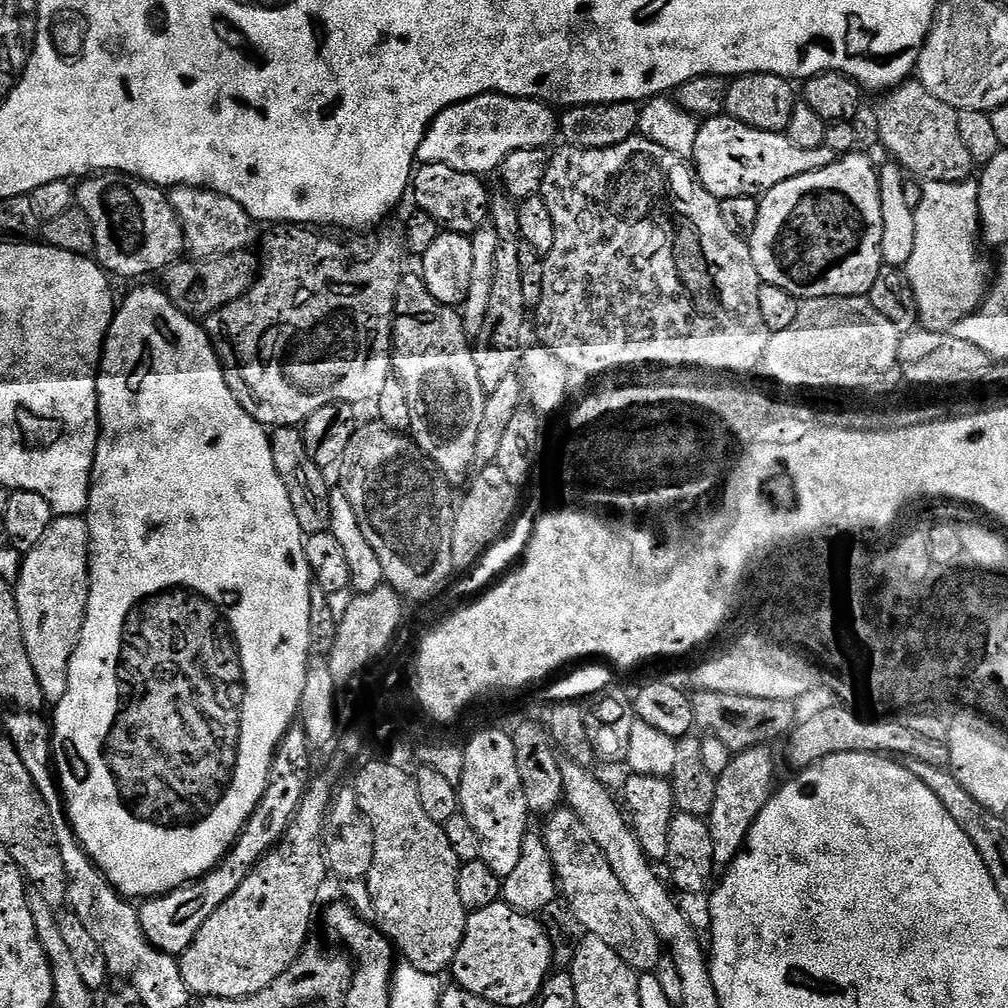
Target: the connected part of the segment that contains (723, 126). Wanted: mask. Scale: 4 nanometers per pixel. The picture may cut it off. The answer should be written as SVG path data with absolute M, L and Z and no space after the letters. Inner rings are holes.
M709 116L701 123L692 151L694 171L706 191L720 200L745 194L769 192L778 182L786 182L798 174L822 170L838 155L827 144L819 148L803 148L784 132L767 132L751 128L732 116ZM696 160L696 164L695 164Z

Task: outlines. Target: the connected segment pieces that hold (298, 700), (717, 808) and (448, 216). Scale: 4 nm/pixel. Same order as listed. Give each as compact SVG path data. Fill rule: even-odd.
M156 287L156 288L136 288L136 289L134 289L134 290L133 290L133 292L132 292L132 293L130 293L130 294L129 294L129 296L128 296L128 297L126 297L126 298L125 298L125 300L124 300L124 304L123 304L123 300L122 300L122 303L121 303L121 304L120 304L120 305L119 305L119 307L117 307L117 309L116 309L116 314L115 314L115 316L113 316L113 318L112 318L112 325L111 325L111 326L110 326L110 330L109 330L109 331L108 331L108 338L107 338L107 340L105 340L105 342L104 342L104 355L103 355L103 356L101 356L101 357L100 357L100 370L99 370L99 373L98 373L98 375L97 375L97 378L96 378L96 385L97 385L97 386L98 386L98 414L99 414L99 415L100 415L100 441L99 441L99 442L98 442L98 446L97 446L97 447L96 447L96 464L95 464L95 466L93 466L93 467L92 467L92 489L91 489L91 490L90 490L90 498L89 498L89 499L88 499L88 510L87 510L87 513L86 513L86 519L87 519L87 521L88 521L88 533L89 533L89 534L90 534L90 546L89 546L89 547L88 547L88 555L89 555L89 557L88 557L88 583L89 583L89 585L88 585L88 616L87 616L87 617L86 617L86 618L85 618L85 619L84 619L84 629L83 629L83 630L82 630L82 634L81 634L81 635L80 635L80 645L78 645L78 646L77 646L77 648L76 648L76 650L75 650L75 652L74 652L74 654L73 654L73 655L72 655L72 658L71 658L71 670L70 670L70 672L69 672L69 674L68 674L68 689L67 689L67 690L66 690L66 694L65 694L65 695L64 695L64 697L62 697L62 699L61 699L61 700L60 700L60 701L58 701L58 703L57 703L57 704L56 704L56 705L55 705L55 708L56 708L56 724L55 724L55 720L54 720L54 768L55 768L55 771L56 771L56 768L57 768L57 770L58 770L58 771L60 771L60 786L61 786L61 788L62 788L62 789L63 789L63 790L64 790L64 800L65 800L65 802L66 802L66 803L68 803L68 812L67 812L67 811L66 811L66 814L67 814L67 817L68 817L68 818L69 818L69 819L70 819L70 824L71 824L71 827L72 827L72 828L73 828L73 829L74 829L74 835L75 835L75 837L76 837L76 839L77 839L77 840L79 840L79 841L80 841L80 843L81 843L81 844L83 844L83 845L84 845L84 849L85 849L85 851L86 851L86 852L88 852L88 854L89 854L89 855L90 855L90 856L92 856L92 858L93 858L93 860L94 860L94 861L95 861L95 862L96 862L96 865L97 865L97 867L98 867L98 868L100 868L100 869L102 869L102 871L103 871L103 873L104 873L104 875L105 875L105 876L107 876L107 877L108 877L108 880L109 880L109 881L111 881L111 883L112 883L112 884L113 884L113 885L115 885L115 887L116 887L116 889L117 889L117 891L118 891L118 892L120 892L120 894L121 894L121 895L122 895L122 896L124 896L124 897L126 897L126 898L137 898L137 897L136 897L136 896L140 896L140 897L139 897L139 898L151 898L151 897L154 897L154 896L162 896L162 895L164 895L164 893L166 893L166 892L172 892L172 891L173 891L173 890L175 890L175 889L176 889L176 888L181 888L181 886L182 886L182 885L183 885L183 884L190 884L190 883L192 883L192 881L193 881L193 880L199 880L199 879L200 879L200 877L202 877L202 876L204 876L204 875L205 875L205 874L207 874L207 873L208 873L208 872L209 872L209 870L211 870L211 869L212 869L212 868L214 868L214 867L216 867L216 865L217 865L217 864L219 864L219 863L220 863L220 861L221 861L221 860L223 860L223 859L224 859L224 855L225 855L225 854L226 854L226 853L228 853L228 849L229 849L229 848L231 848L231 847L232 847L232 845L233 845L233 844L235 844L235 842L236 842L236 840L237 840L237 838L238 838L238 837L240 837L240 831L242 831L242 829L244 829L244 827L245 827L245 826L246 826L246 822L247 822L247 821L248 821L248 819L250 819L250 817L251 817L251 816L252 816L252 815L253 815L253 814L255 814L255 812L256 812L256 808L257 808L257 807L258 807L258 805L260 805L260 799L262 799L262 797L264 797L264 791L265 791L265 790L267 790L267 788L268 788L268 776L269 776L269 775L270 775L270 773L272 773L272 761L273 761L273 760L275 760L275 758L276 758L276 753L277 753L277 751L278 751L278 749L279 749L279 746L280 746L280 743L282 743L282 742L283 742L283 741L284 741L284 736L285 736L285 735L286 735L286 733L287 733L287 732L288 732L288 729L289 729L289 728L291 728L291 727L293 727L293 724L294 724L294 721L295 721L295 720L296 720L296 719L297 719L297 716L298 716L298 713L299 713L299 712L300 712L300 711L301 711L301 704L302 704L302 702L303 702L303 688L304 688L304 687L305 687L305 686L306 686L306 678L307 678L307 672L308 672L308 665L309 665L309 661L310 661L310 660L312 660L312 658L313 658L313 655L312 655L312 650L311 650L311 642L310 642L310 624L311 624L311 614L312 614L312 612L313 612L313 609L314 609L314 602L312 602L312 588L313 588L313 592L314 592L314 581L313 581L313 578L312 578L312 571L311 571L311 570L310 570L310 566L309 566L309 565L308 565L308 563L307 563L307 562L306 562L306 554L305 554L305 553L304 553L304 541L305 541L305 539L306 539L306 534L305 534L305 533L304 533L304 531L302 531L302 529L301 529L301 528L300 528L300 527L299 527L299 526L298 526L298 518L297 518L297 517L296 517L296 515L295 515L295 514L294 514L294 506L293 506L293 505L292 505L292 503L291 503L291 502L290 502L290 494L289 494L289 493L288 493L288 491L287 491L287 490L286 490L286 486L285 486L285 485L284 485L284 483L283 483L283 482L282 482L282 478L281 478L281 477L280 477L280 475L279 475L279 474L278 474L278 470L277 470L277 469L276 469L276 467L275 467L275 466L274 466L274 454L273 454L273 453L272 453L272 441L271 441L271 439L270 439L270 436L269 436L269 433L268 433L268 432L267 432L267 431L266 431L266 428L265 428L265 425L262 425L262 424L259 424L259 422L257 422L257 421L256 421L256 420L255 420L255 419L254 419L254 417L252 417L252 416L251 416L251 414L250 414L250 413L248 413L248 411L246 411L246 410L245 410L245 408L244 408L244 406L243 406L243 403L242 403L242 400L241 400L241 397L239 397L239 398L238 398L238 397L236 397L236 396L235 396L235 394L234 394L234 393L232 393L232 388L231 388L231 386L230 386L230 385L228 385L228 380L227 380L227 378L226 378L226 377L224 377L224 372L223 372L223 370L222 370L222 369L220 369L220 367L222 367L222 361L221 361L221 359L220 359L220 357L219 357L219 356L217 356L217 354L216 354L216 349L215 349L215 348L213 348L213 347L212 347L212 337L211 337L211 336L209 336L209 335L208 335L208 333L207 333L207 331L205 331L205 329L204 329L204 328L203 328L203 327L201 327L201 325L200 325L200 328L199 328L199 326L198 326L198 325L196 325L196 324L199 324L199 323L197 323L197 321L196 321L196 320L195 320L195 319L193 319L193 317L190 317L190 316L187 316L187 315L186 315L186 314L182 314L182 310L178 310L178 309L177 309L177 308L176 308L176 307L175 307L175 306L174 306L174 302L173 302L173 301L172 301L172 299L170 299L170 297L168 297L168 296L167 296L167 295L166 295L166 294L165 294L165 293L164 293L164 292L163 292L163 290L161 290L161 289L160 289L160 288L159 288L159 287Z
M757 746L737 751L716 781L717 798L706 819L710 838L714 842L717 869L727 870L732 867L736 856L744 849L744 840L750 834L758 814L762 814L773 792L777 791L776 760L766 749Z
M420 164L412 178L410 196L416 199L415 207L419 211L430 214L447 231L471 237L489 219L488 188L484 182L479 176L450 166Z

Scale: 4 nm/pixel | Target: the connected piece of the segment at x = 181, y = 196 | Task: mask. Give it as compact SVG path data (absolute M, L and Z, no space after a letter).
M176 186L171 189L172 208L184 230L184 243L193 257L213 256L219 252L234 252L249 247L254 221L230 198L203 188Z

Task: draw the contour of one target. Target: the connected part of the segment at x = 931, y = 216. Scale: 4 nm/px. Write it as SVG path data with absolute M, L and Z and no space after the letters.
M929 181L923 185L922 199L914 209L915 244L914 254L906 266L908 281L916 295L916 305L920 308L921 317L933 316L936 320L951 322L960 320L975 312L984 303L990 276L984 273L980 265L980 193L979 185L967 181Z

